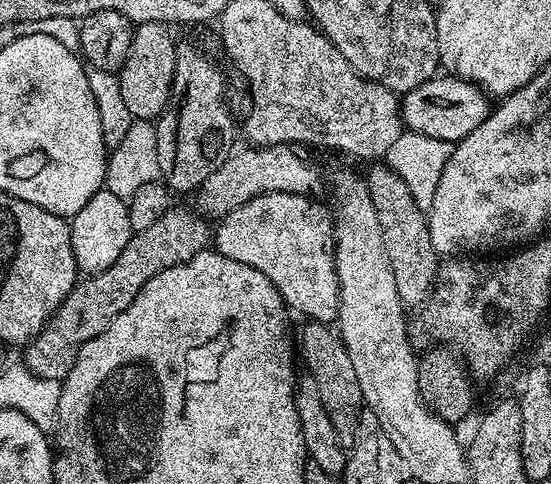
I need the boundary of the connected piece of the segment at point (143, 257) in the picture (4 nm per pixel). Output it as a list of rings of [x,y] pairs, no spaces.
[[[177,206],[166,210],[164,216],[160,216],[160,220],[156,220],[156,224],[131,233],[128,244],[124,244],[124,252],[120,252],[120,256],[116,256],[116,260],[104,272],[91,274],[74,283],[72,292],[46,321],[44,329],[32,341],[25,343],[25,369],[31,370],[41,378],[59,380],[66,378],[68,372],[72,372],[72,364],[76,364],[76,356],[80,352],[80,348],[84,348],[84,344],[88,344],[88,340],[100,336],[100,332],[104,332],[104,328],[108,328],[108,324],[112,324],[112,320],[116,320],[116,316],[120,316],[120,312],[124,312],[124,308],[128,308],[128,304],[132,304],[132,300],[136,300],[140,288],[144,288],[144,284],[148,284],[148,280],[152,280],[152,276],[164,272],[164,268],[172,268],[176,264],[187,262],[192,256],[196,256],[201,250],[205,250],[211,245],[211,223],[203,218],[197,209],[185,210],[184,207]]]

